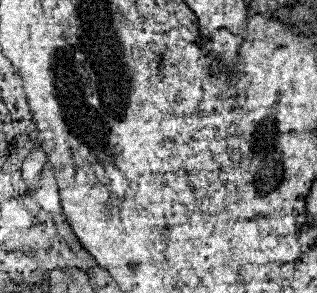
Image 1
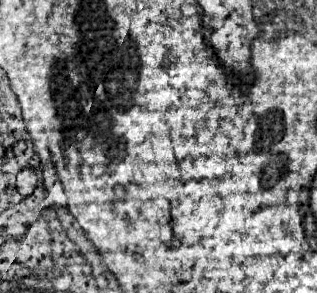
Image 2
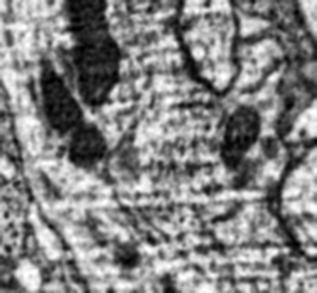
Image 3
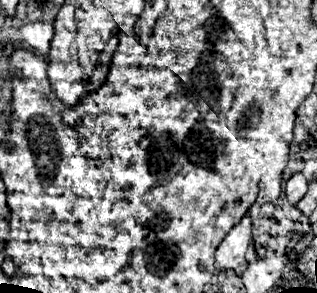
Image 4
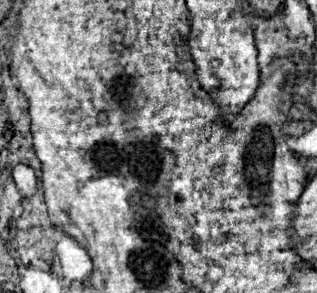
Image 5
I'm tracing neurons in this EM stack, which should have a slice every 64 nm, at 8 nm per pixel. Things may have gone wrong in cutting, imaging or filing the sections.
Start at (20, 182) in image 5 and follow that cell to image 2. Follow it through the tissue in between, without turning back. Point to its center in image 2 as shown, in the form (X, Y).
(27, 179)

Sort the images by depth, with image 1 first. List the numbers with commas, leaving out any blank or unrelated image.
1, 2, 3, 4, 5

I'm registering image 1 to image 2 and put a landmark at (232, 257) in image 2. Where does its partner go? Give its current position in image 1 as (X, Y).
(227, 266)

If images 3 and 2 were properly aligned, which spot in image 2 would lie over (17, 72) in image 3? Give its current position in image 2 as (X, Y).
(33, 91)

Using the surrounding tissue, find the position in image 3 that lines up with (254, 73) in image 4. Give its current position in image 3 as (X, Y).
(50, 54)

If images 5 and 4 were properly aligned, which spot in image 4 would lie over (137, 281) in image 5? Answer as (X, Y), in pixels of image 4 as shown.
(172, 271)

